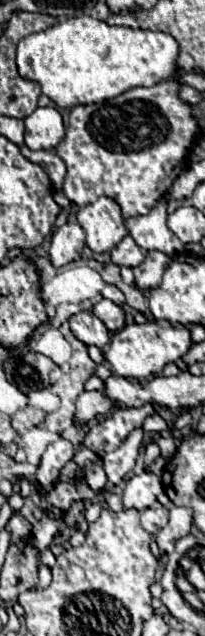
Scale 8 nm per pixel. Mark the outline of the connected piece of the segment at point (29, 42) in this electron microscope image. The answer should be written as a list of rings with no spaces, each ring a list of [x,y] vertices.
[[[77,16],[63,20],[43,32],[25,36],[17,46],[17,68],[21,78],[37,82],[45,96],[49,96],[61,108],[73,108],[79,104],[97,104],[111,100],[137,86],[155,86],[157,82],[177,72],[175,58],[179,46],[171,34],[151,30],[131,30],[123,26],[107,26],[101,20],[89,16]]]

